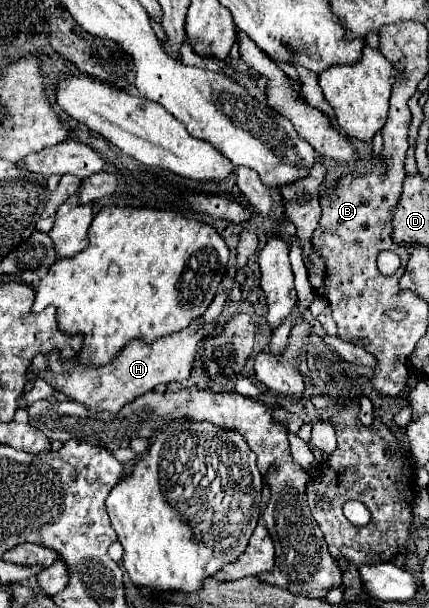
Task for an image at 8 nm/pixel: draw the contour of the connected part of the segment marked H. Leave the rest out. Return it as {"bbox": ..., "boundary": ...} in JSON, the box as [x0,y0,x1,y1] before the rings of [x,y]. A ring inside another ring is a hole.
{"bbox":[34,320,214,412],"boundary":[[[196,320],[188,328],[172,336],[160,338],[150,346],[140,340],[134,340],[114,358],[112,364],[98,370],[82,368],[82,364],[78,364],[76,358],[60,362],[58,354],[52,352],[48,354],[48,358],[42,356],[34,358],[34,374],[38,378],[44,378],[56,392],[62,392],[70,400],[84,404],[90,412],[102,412],[102,410],[118,412],[124,404],[130,404],[134,398],[146,394],[148,390],[154,390],[154,386],[158,384],[186,380],[190,376],[192,362],[198,354],[198,344],[202,342],[204,336],[212,334],[212,330],[214,326],[200,326],[200,322]],[[46,362],[48,362],[48,370],[46,370]]]}

